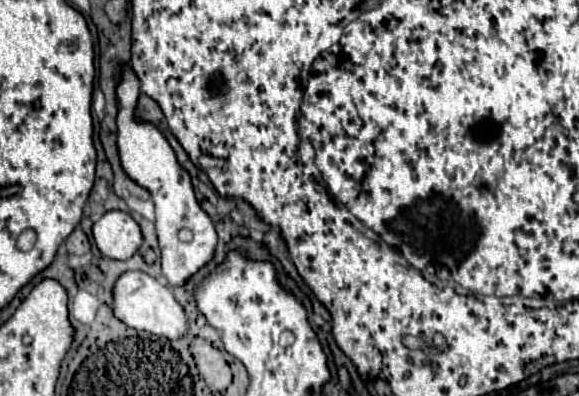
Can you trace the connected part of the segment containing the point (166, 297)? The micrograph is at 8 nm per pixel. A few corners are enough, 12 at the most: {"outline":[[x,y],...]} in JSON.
{"outline":[[127,271],[113,289],[123,323],[167,339],[187,315],[165,283]]}

